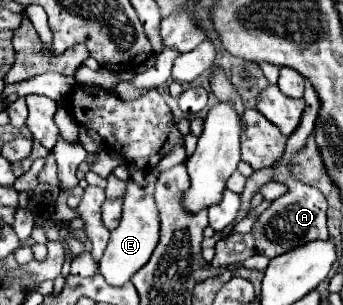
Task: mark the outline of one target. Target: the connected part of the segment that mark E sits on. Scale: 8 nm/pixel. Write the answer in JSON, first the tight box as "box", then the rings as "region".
{"box":[100,146,186,286],"region":[[[178,146],[168,156],[164,156],[154,170],[150,170],[150,172],[146,170],[146,180],[148,180],[146,186],[138,186],[132,180],[126,182],[126,192],[122,196],[122,220],[120,220],[120,226],[110,232],[106,252],[100,260],[100,272],[110,286],[126,284],[150,260],[150,256],[160,240],[160,212],[156,212],[156,200],[154,200],[156,180],[162,170],[168,170],[168,168],[184,162],[184,158],[186,158],[185,148]]]}

